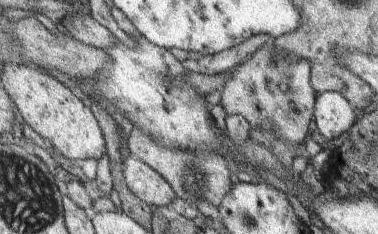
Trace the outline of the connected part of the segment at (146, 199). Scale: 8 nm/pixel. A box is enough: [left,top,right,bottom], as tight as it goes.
[123,156,177,206]

